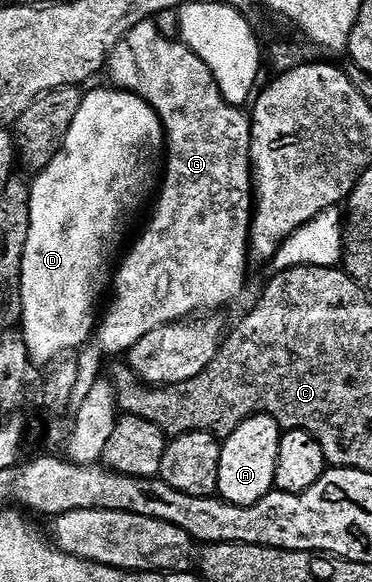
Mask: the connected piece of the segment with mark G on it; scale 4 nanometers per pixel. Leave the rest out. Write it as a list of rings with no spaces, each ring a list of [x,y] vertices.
[[[146,21],[135,25],[133,29],[128,31],[119,41],[119,45],[113,54],[109,56],[107,64],[107,75],[109,75],[114,84],[118,88],[133,92],[134,95],[140,95],[152,105],[157,111],[157,116],[161,119],[161,126],[165,129],[165,141],[167,144],[167,158],[163,163],[163,178],[159,183],[159,194],[156,196],[157,208],[153,211],[153,216],[149,219],[149,224],[145,227],[145,232],[138,237],[133,243],[133,248],[129,252],[124,252],[123,258],[120,260],[119,266],[116,268],[115,274],[111,279],[111,292],[113,291],[113,300],[109,303],[109,308],[104,308],[103,318],[98,322],[95,328],[95,343],[102,348],[106,356],[121,355],[128,353],[135,344],[143,337],[147,337],[147,333],[151,333],[151,329],[159,329],[166,327],[168,323],[179,323],[188,320],[190,317],[196,316],[198,313],[213,313],[216,307],[225,307],[228,303],[233,303],[245,291],[245,266],[251,260],[251,240],[249,237],[249,229],[253,225],[253,209],[255,206],[255,195],[251,190],[253,185],[253,165],[249,162],[249,154],[251,153],[251,141],[253,140],[253,124],[250,116],[246,114],[240,107],[233,107],[223,97],[223,93],[215,77],[211,73],[211,69],[207,69],[207,65],[199,58],[190,47],[186,47],[184,43],[176,38],[168,39],[159,28],[156,22]]]

